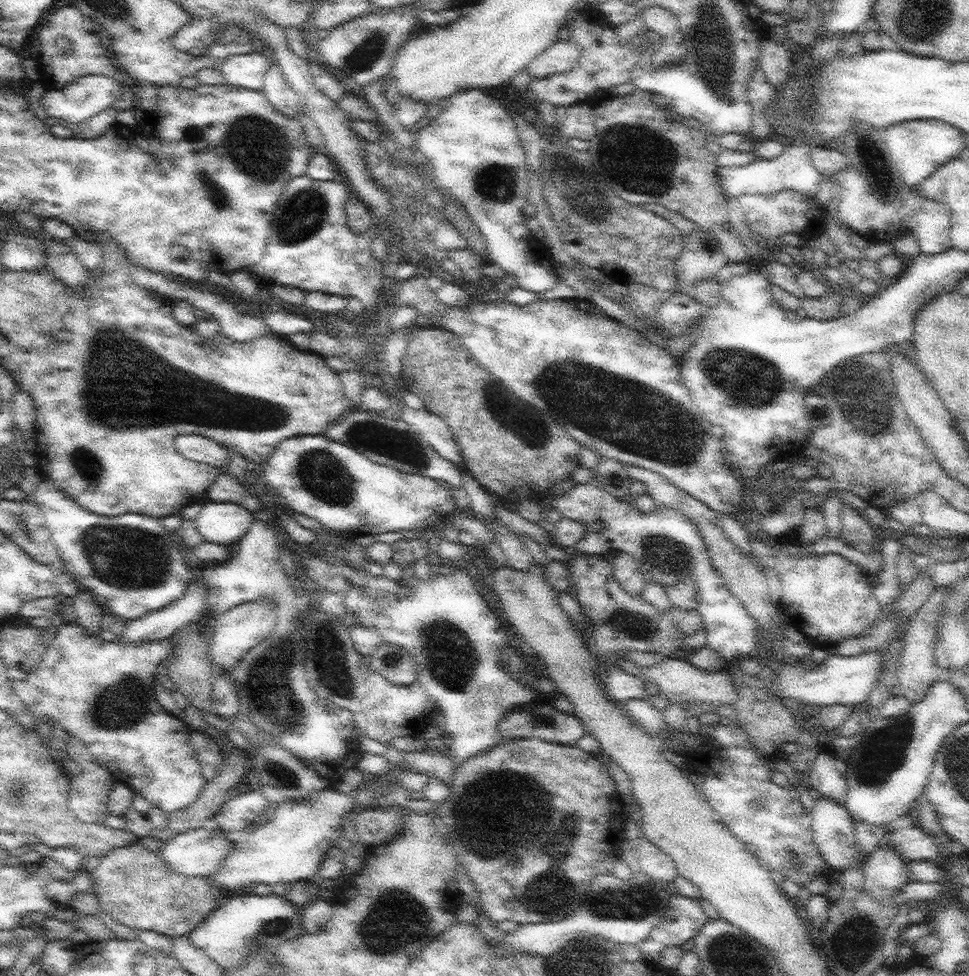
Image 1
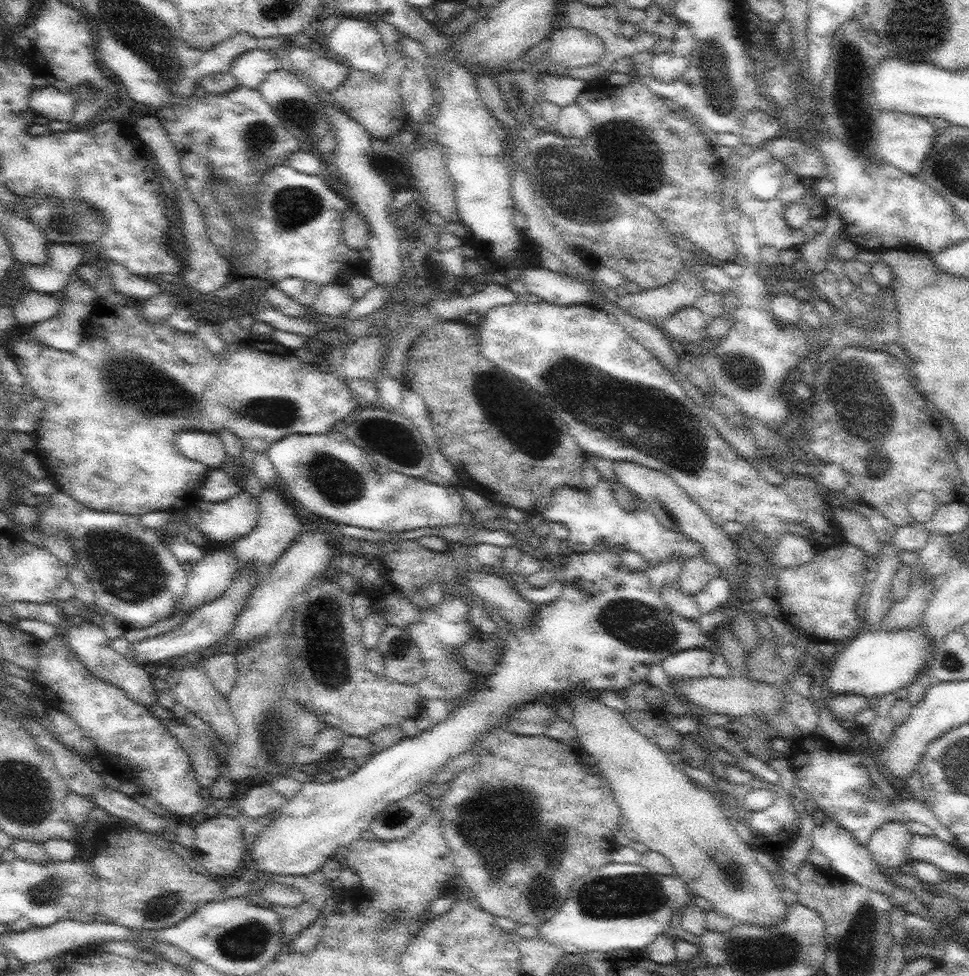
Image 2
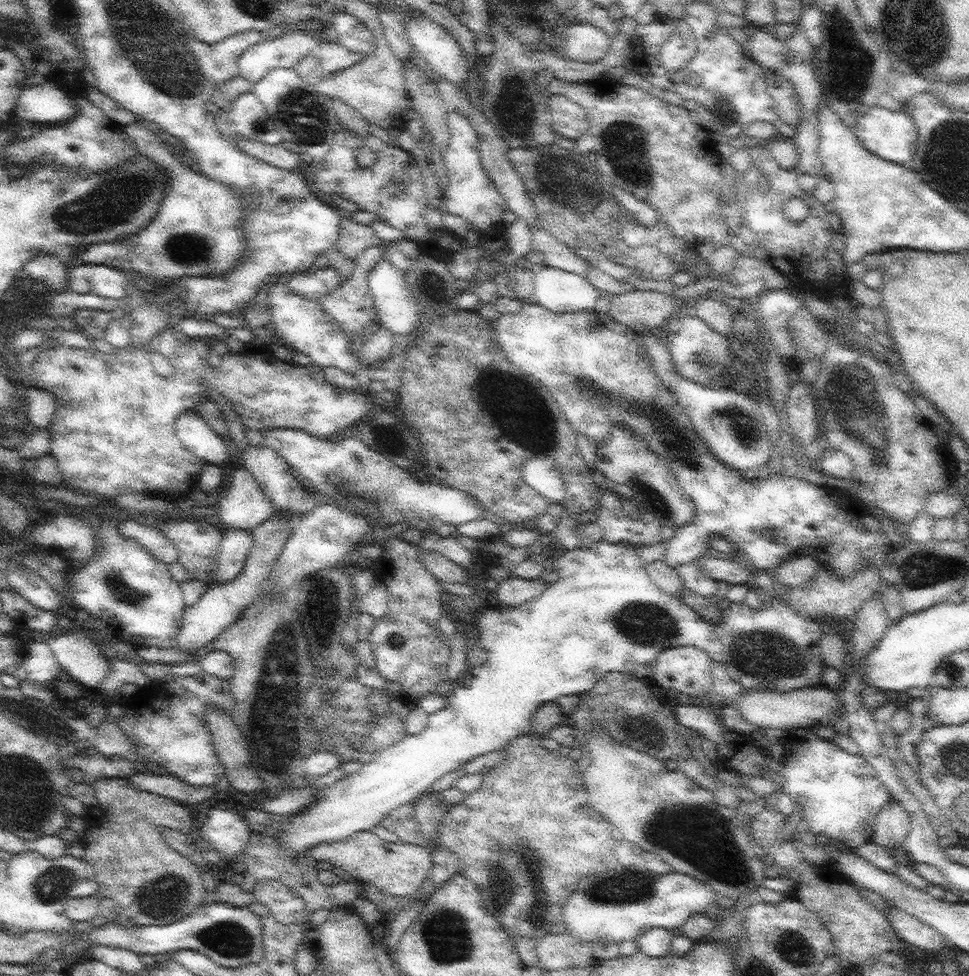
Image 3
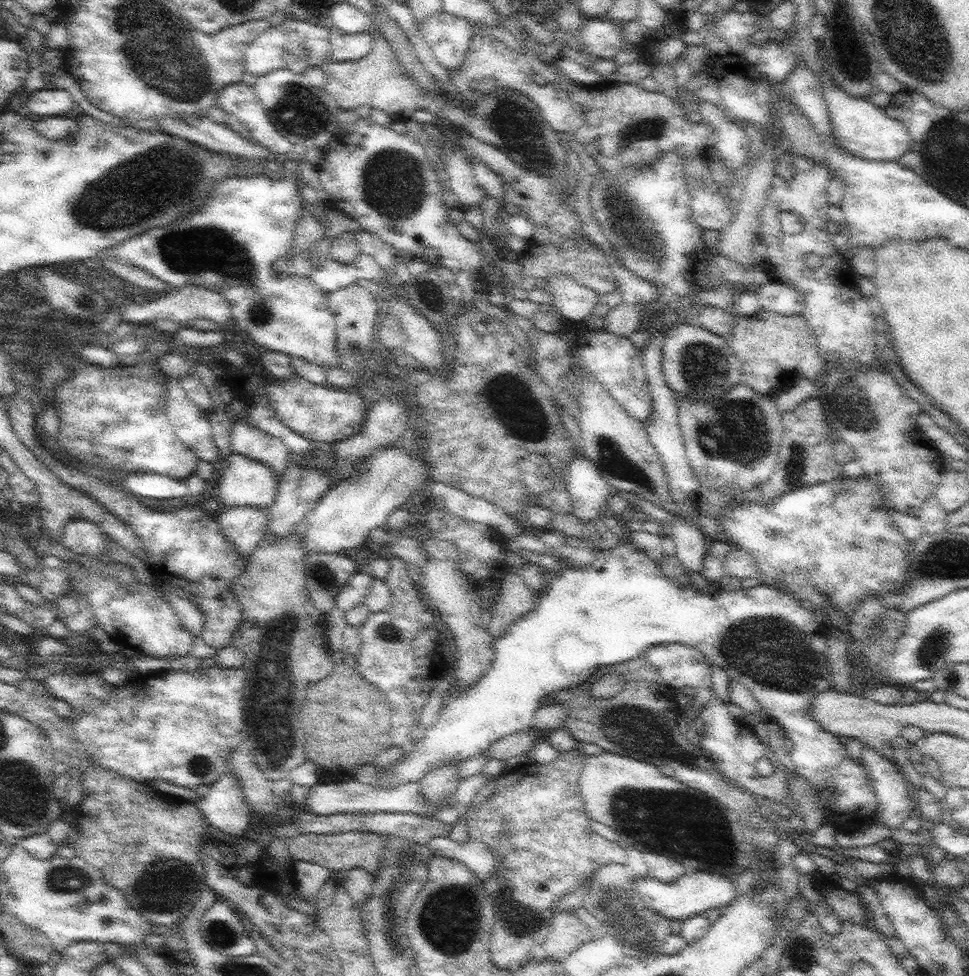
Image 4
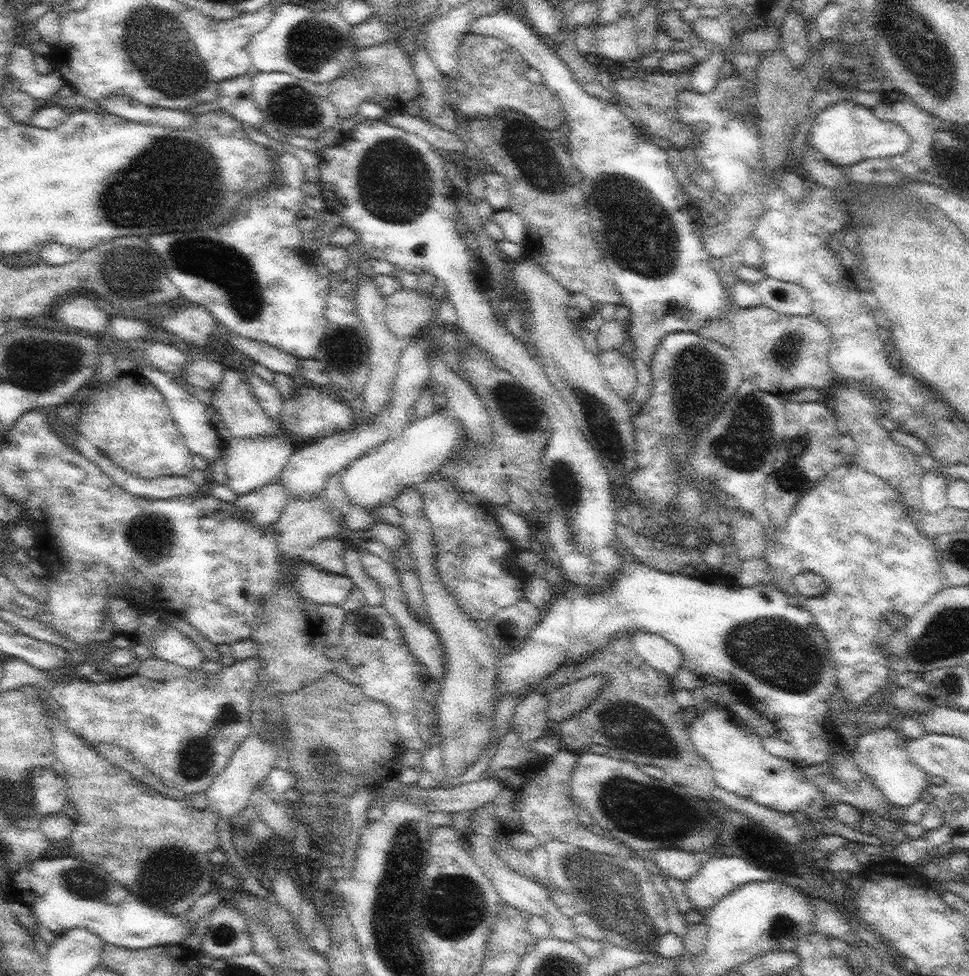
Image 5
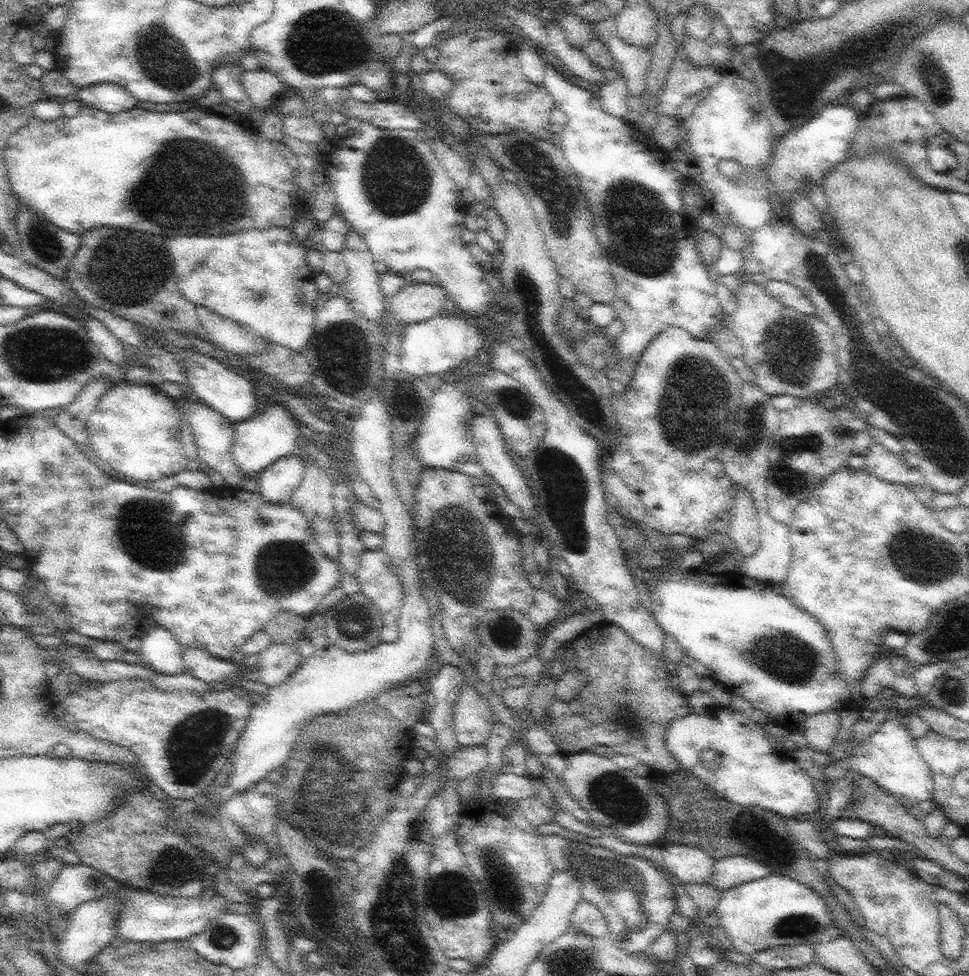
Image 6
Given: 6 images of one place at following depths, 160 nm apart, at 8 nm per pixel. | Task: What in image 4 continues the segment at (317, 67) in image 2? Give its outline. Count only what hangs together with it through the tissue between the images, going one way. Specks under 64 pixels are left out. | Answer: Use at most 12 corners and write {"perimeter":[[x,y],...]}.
{"perimeter":[[333,26],[332,61],[353,61],[372,50],[370,30],[349,33]]}

